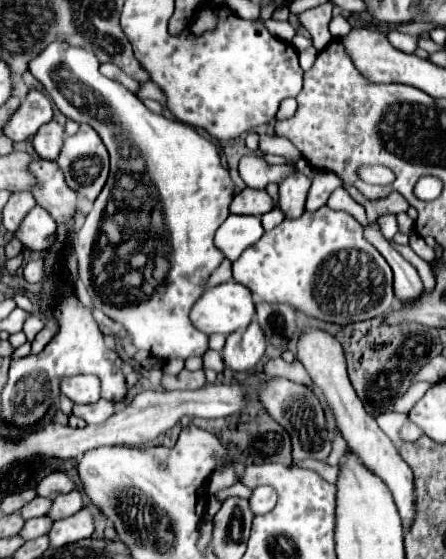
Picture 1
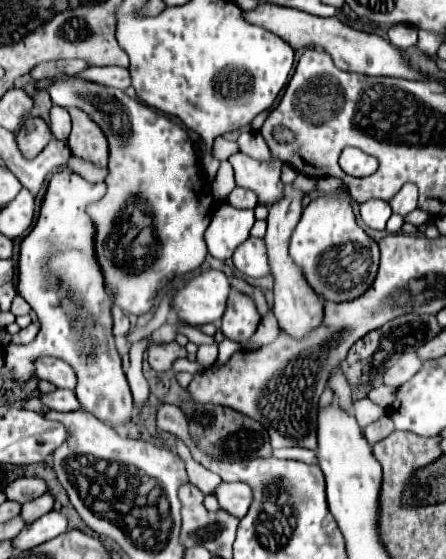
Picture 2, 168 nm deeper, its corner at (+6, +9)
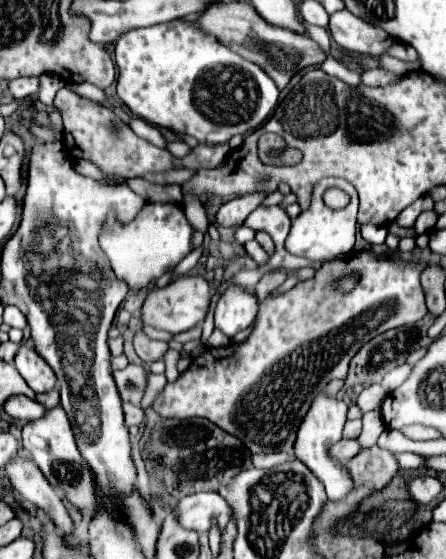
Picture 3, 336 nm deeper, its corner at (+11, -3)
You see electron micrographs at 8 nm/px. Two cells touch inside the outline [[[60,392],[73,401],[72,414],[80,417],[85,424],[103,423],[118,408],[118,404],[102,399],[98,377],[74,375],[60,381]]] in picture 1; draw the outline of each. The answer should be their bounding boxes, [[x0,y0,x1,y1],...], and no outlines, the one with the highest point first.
[[60,375,102,404],[72,399,118,425]]

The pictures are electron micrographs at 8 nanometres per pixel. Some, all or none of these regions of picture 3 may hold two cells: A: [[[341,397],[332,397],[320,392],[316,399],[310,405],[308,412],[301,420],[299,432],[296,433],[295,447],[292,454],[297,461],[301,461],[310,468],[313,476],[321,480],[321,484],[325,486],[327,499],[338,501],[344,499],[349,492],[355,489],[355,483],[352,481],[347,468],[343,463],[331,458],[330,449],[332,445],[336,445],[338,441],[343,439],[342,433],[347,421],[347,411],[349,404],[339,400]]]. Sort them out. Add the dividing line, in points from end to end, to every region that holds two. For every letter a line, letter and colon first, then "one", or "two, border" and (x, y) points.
A: one

